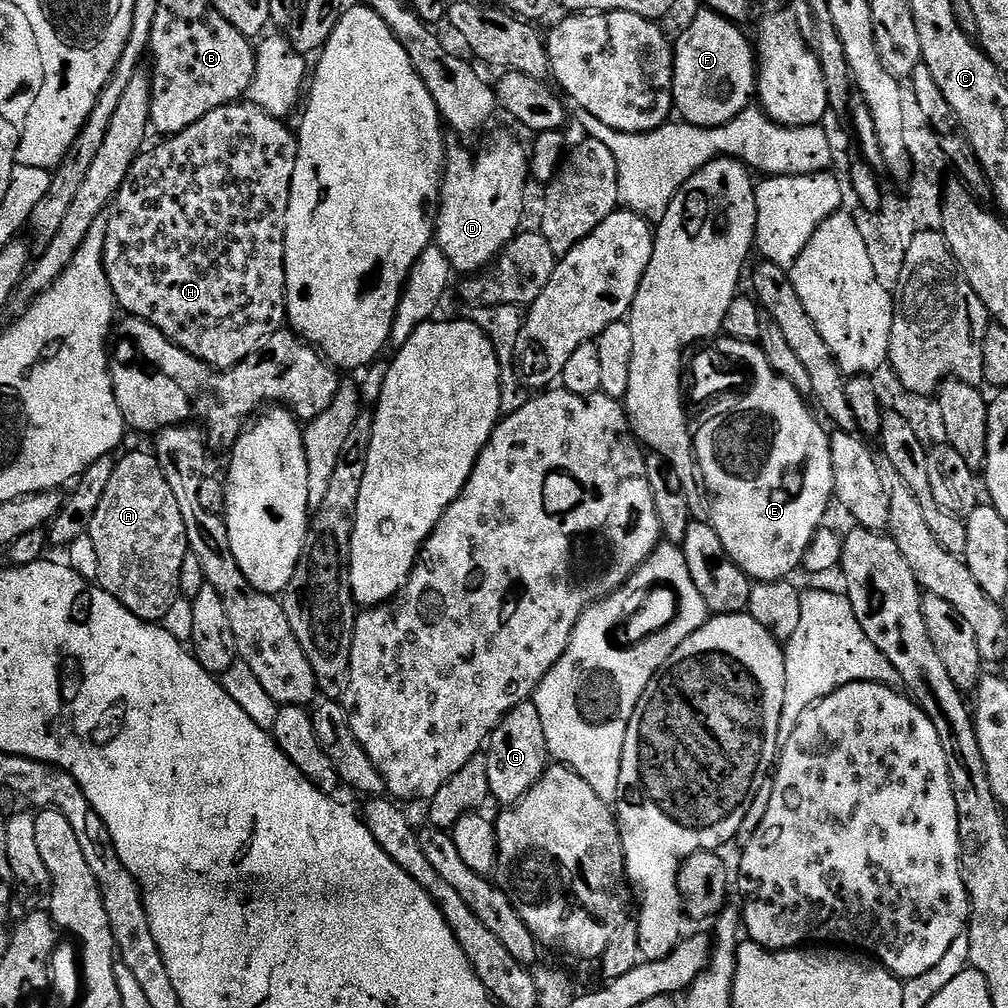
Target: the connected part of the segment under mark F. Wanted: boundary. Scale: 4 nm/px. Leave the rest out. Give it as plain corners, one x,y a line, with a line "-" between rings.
711,10
701,13
680,37
675,37
670,95
683,123
694,128
717,128
753,103
758,61
753,41
744,37
739,23

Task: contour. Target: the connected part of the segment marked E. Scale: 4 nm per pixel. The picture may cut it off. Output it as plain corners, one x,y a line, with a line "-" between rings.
720,338
719,345
724,352
746,358
746,364
756,368
758,380
748,404
740,408
739,414
708,424
701,432
694,460
697,465
700,463
698,472
703,487
708,487
710,523
718,538
722,538
726,554
730,554
730,558
749,578
756,582
782,580
791,577
791,572
801,567
811,540
825,523
828,503
833,503
832,442
829,433
824,433
823,426
816,421
817,413
810,407
809,401
794,390
786,378
779,376
770,362
766,362
766,354
759,343

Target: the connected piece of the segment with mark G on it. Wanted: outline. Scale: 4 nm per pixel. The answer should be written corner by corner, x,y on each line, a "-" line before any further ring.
535,703
514,706
498,722
486,741
486,774
490,778
488,791
500,806
511,806
524,797
548,769
550,757
546,746
546,733
542,731
542,718
538,718

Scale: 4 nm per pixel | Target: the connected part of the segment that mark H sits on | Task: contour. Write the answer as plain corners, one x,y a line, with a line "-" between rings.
251,102
218,106
210,110
210,114
198,118
194,126
182,130
176,136
161,139
157,148
149,147
141,152
134,166
130,166
128,176
106,212
108,220
106,219
104,224
104,269
112,293
116,296
117,305
125,313
136,316
139,320
149,320
155,328
162,330
162,334
166,334
166,338
172,343
217,370
232,368
242,362
267,336
281,331
286,324
284,235
300,142
297,133
293,129
291,132
284,123
281,117
271,116
265,108

